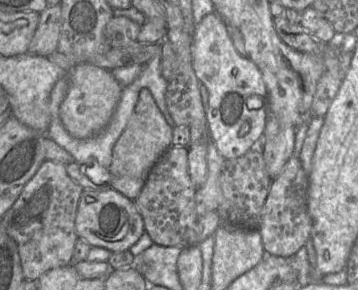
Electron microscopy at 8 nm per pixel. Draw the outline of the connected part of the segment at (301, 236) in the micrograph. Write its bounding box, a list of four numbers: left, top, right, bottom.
[258,156,312,258]

